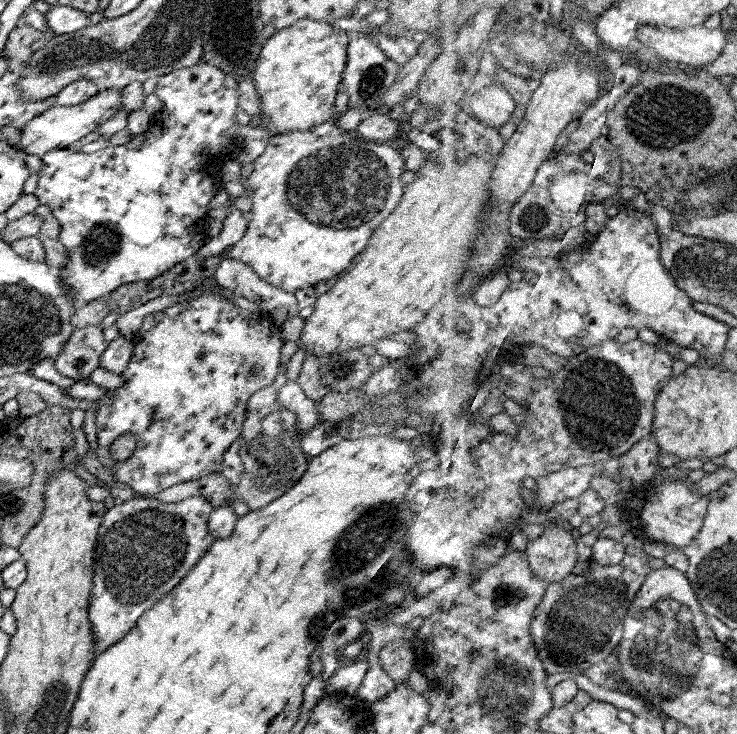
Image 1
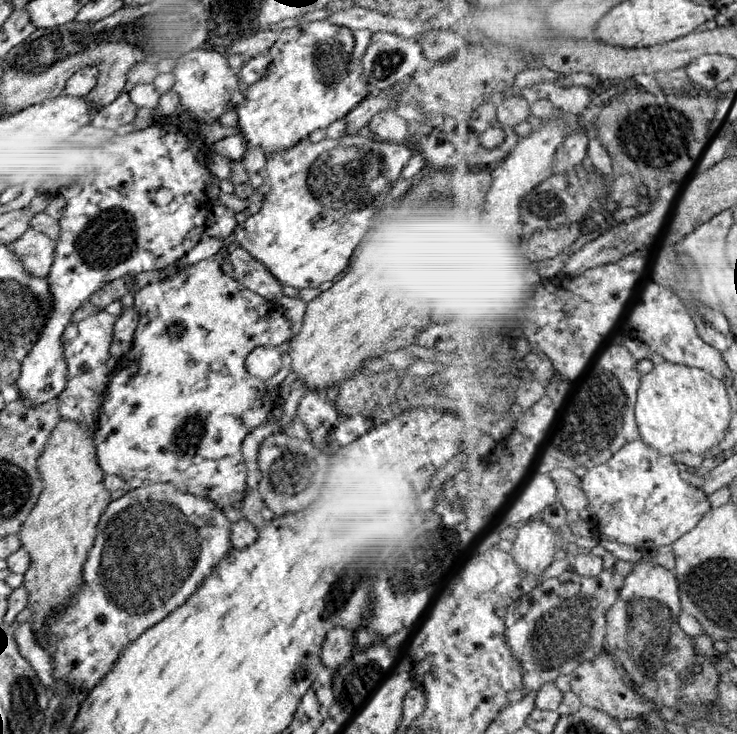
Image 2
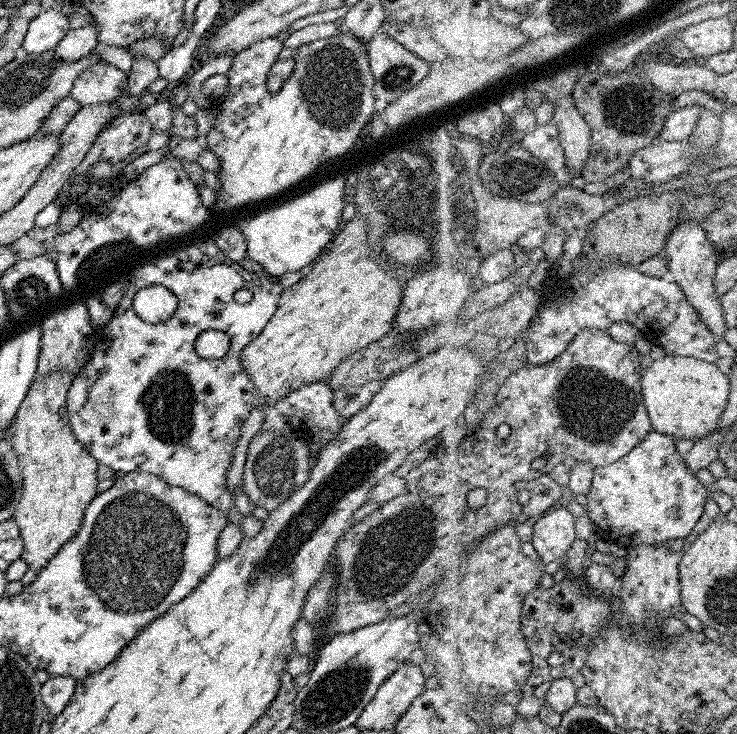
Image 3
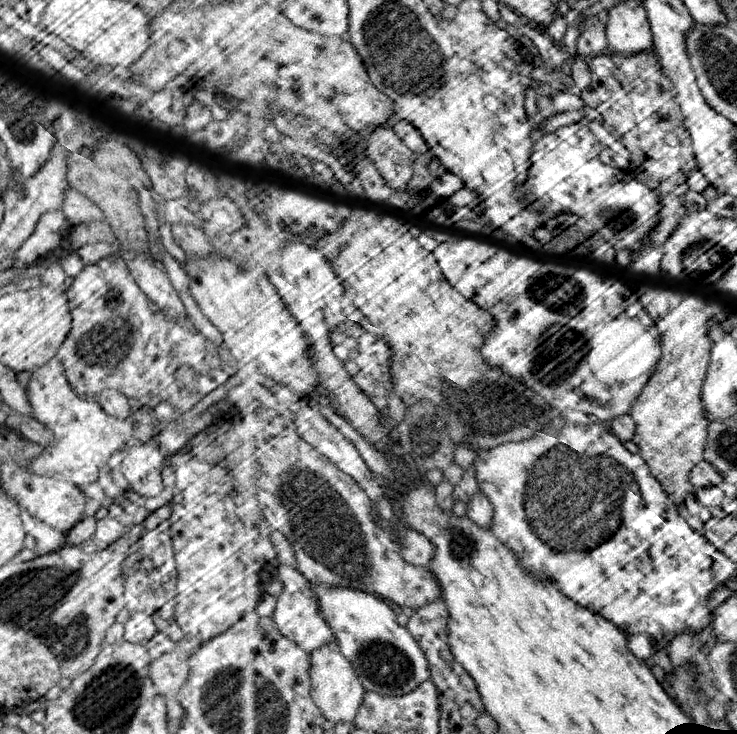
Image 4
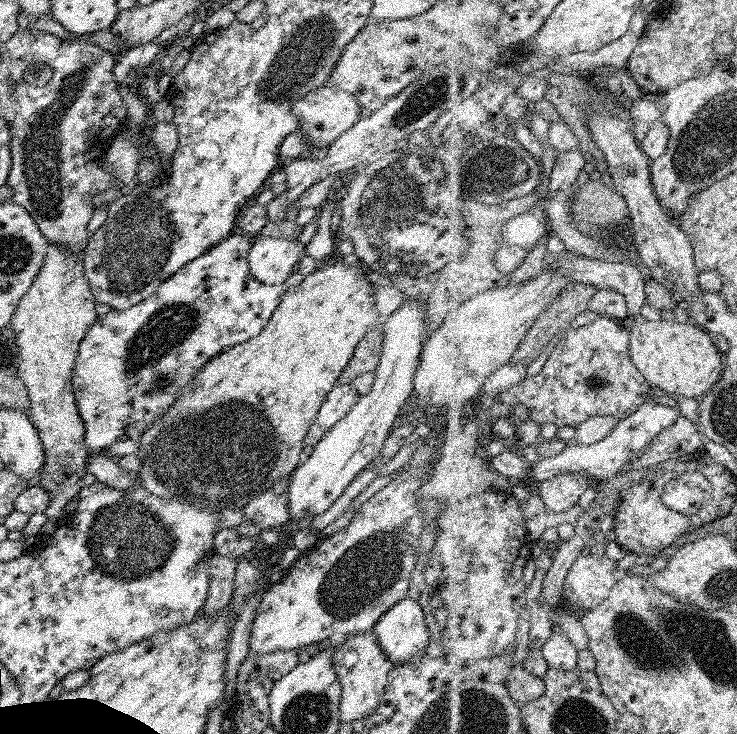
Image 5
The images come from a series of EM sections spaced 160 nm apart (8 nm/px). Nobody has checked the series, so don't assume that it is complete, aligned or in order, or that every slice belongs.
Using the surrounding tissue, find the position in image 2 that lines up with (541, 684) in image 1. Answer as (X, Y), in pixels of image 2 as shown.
(523, 691)

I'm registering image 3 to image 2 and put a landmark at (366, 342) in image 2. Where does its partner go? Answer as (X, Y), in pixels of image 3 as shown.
(350, 321)

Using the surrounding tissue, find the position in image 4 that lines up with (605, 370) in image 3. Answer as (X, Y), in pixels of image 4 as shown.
(98, 307)

